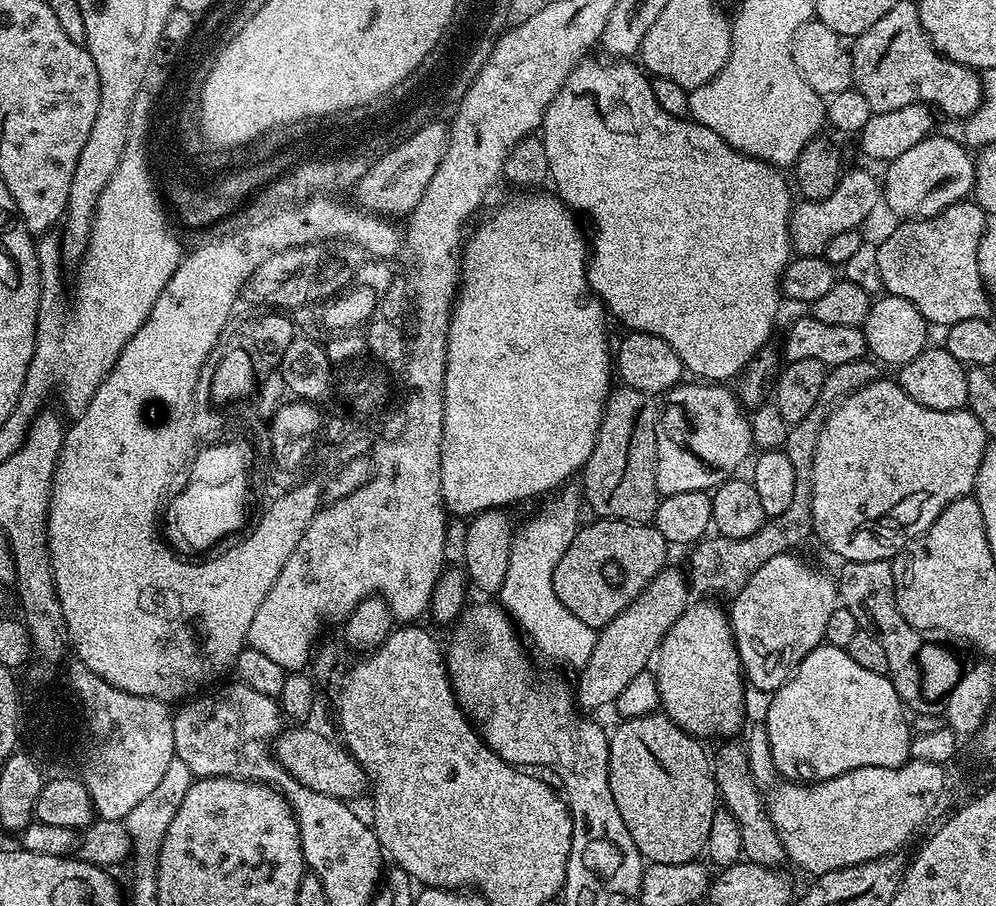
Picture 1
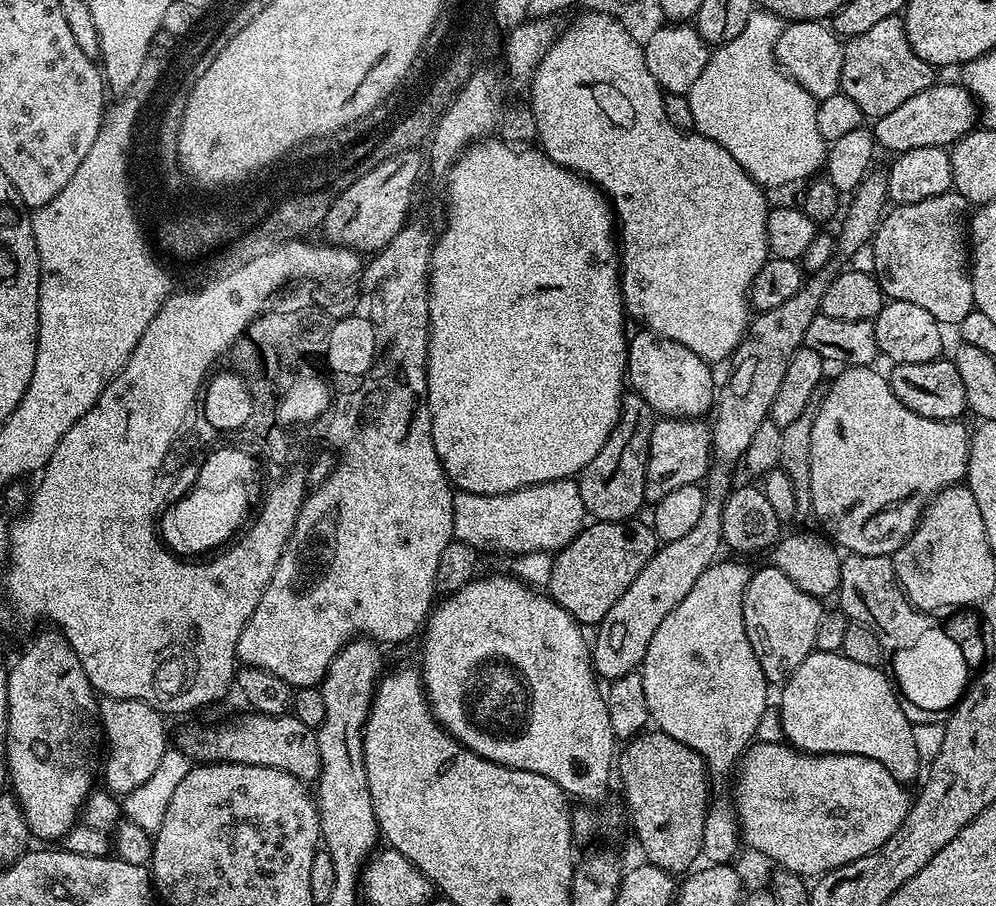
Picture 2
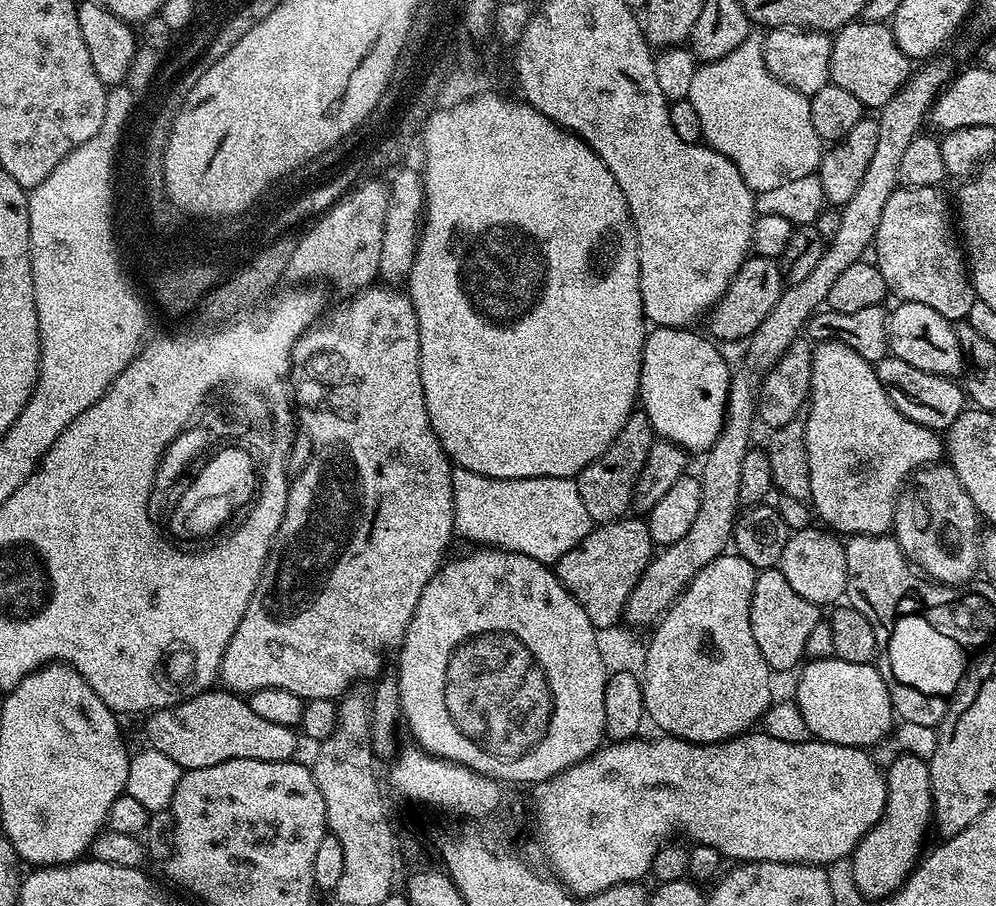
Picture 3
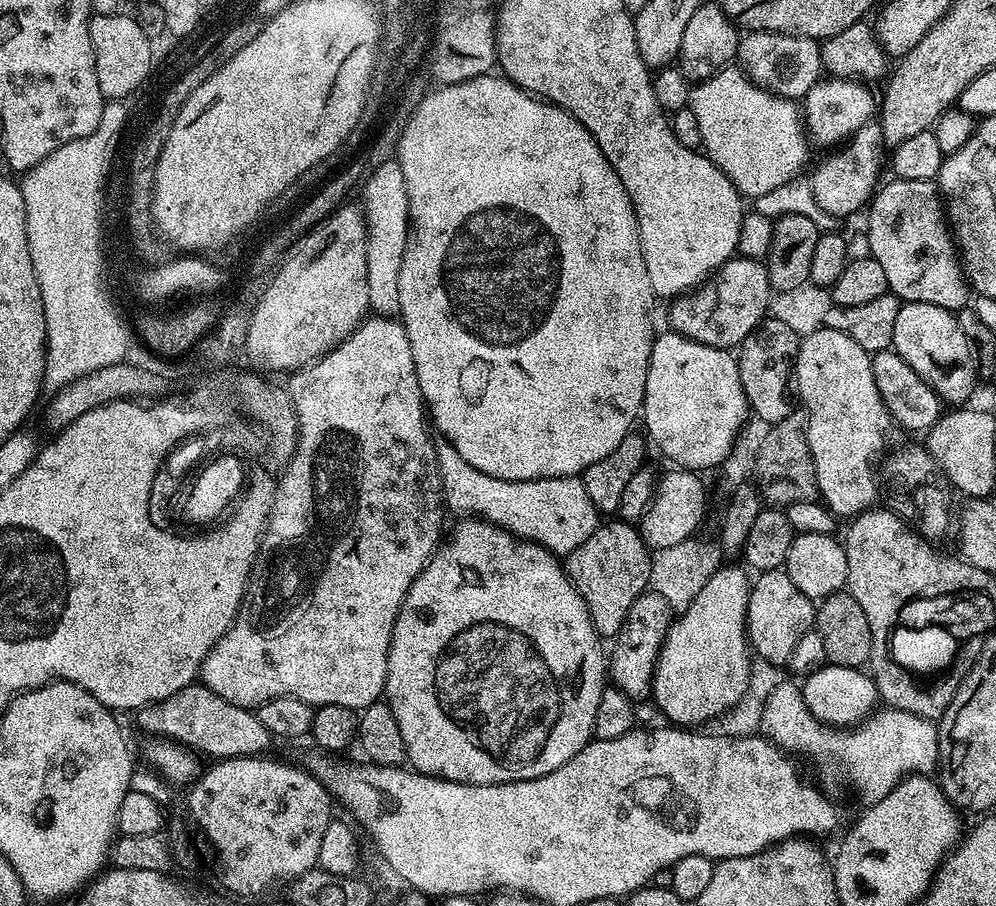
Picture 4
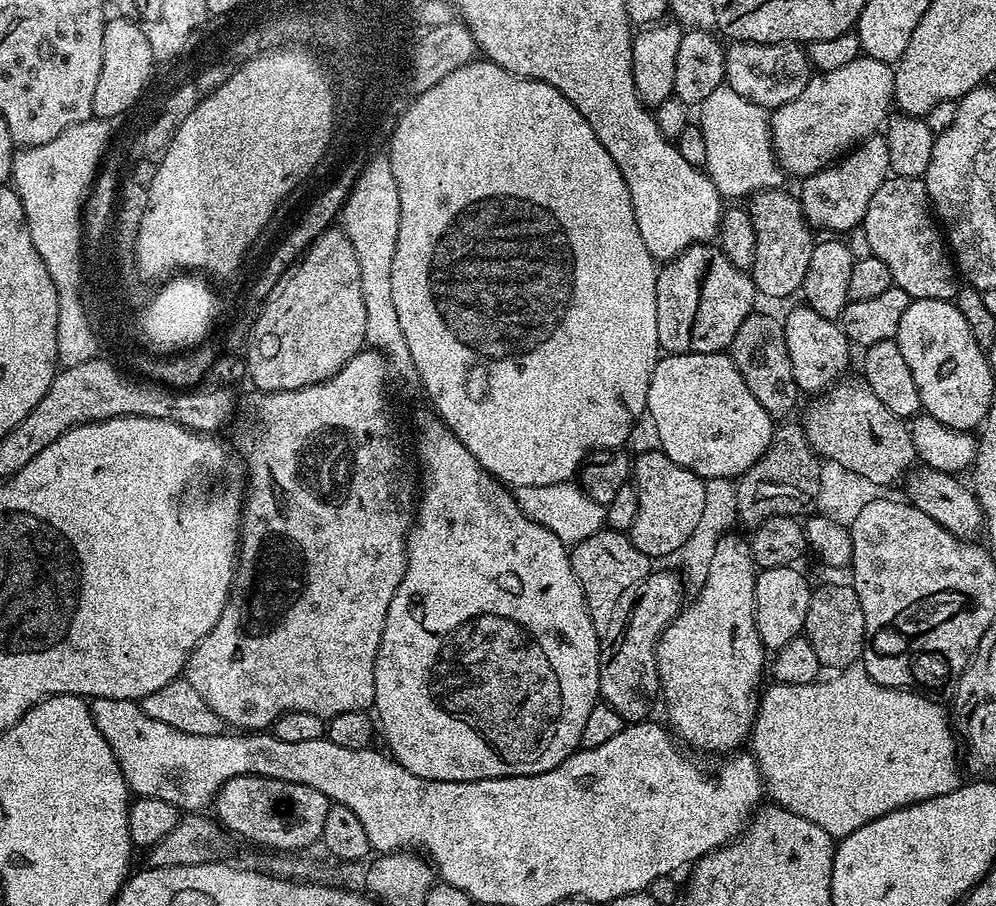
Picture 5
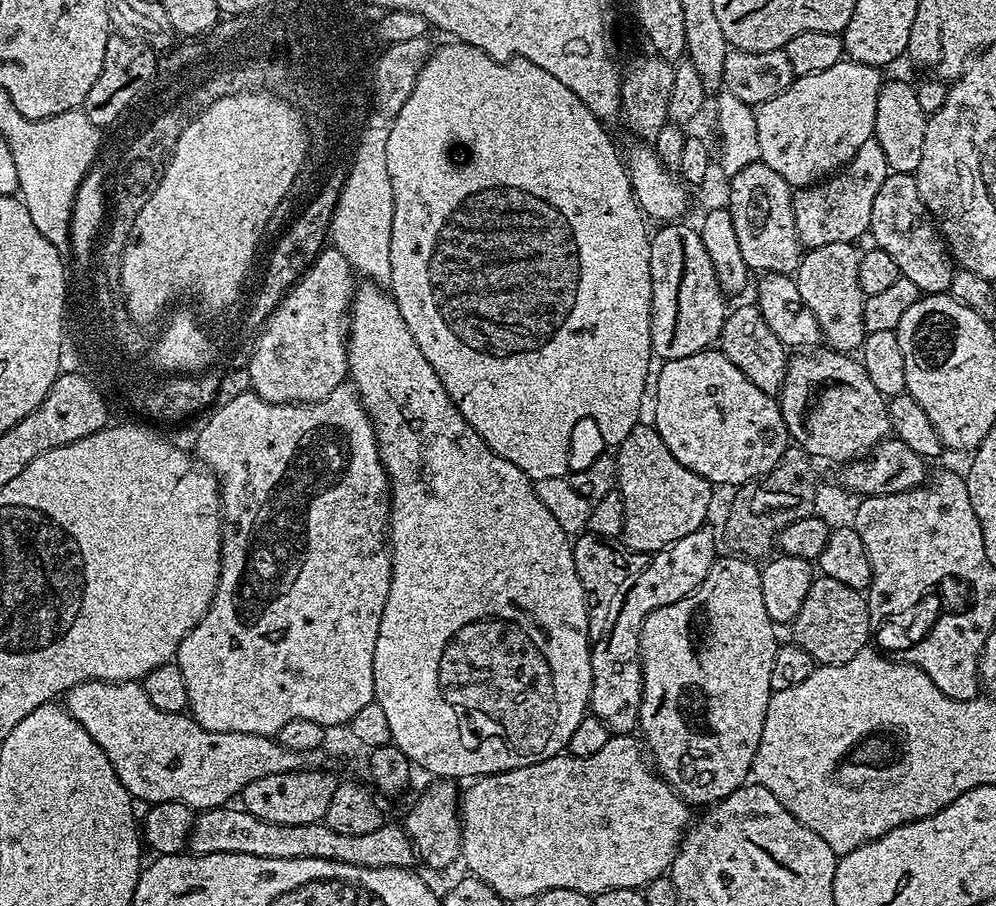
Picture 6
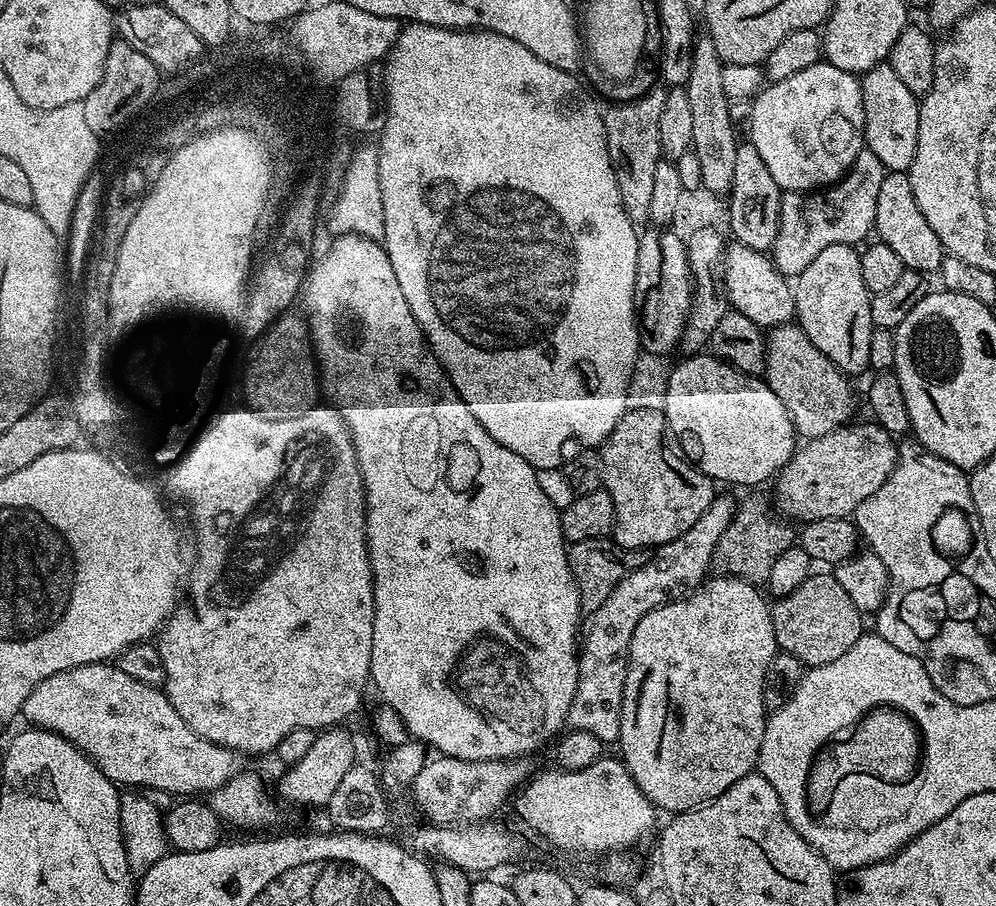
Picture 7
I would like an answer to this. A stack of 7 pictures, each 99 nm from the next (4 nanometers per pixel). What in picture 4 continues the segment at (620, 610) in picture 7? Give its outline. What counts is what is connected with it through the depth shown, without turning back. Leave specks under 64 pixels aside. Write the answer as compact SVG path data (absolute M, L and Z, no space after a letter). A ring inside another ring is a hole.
M646 590L642 593L642 595L640 595L640 597L636 599L636 601L634 602L634 606L630 606L630 610L626 614L626 618L624 619L623 626L620 627L620 629L618 630L618 634L611 641L612 652L610 648L610 655L607 657L607 660L606 660L606 676L607 676L607 679L610 681L611 687L617 688L618 690L620 690L622 694L626 696L626 698L632 700L633 702L641 702L640 700L644 700L646 698L648 700L649 697L653 695L652 682L655 678L656 661L659 658L660 648L664 644L664 639L666 639L668 630L673 624L673 621L674 621L674 613L673 613L671 605L668 604L666 598L660 596L658 593L653 592L651 590Z

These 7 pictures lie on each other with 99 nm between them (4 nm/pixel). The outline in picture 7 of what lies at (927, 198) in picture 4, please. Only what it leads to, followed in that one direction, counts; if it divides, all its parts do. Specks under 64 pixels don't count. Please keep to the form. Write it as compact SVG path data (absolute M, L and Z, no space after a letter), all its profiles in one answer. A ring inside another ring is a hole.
M888 172L882 178L882 186L878 190L878 206L874 232L879 243L890 246L898 258L902 258L905 269L909 272L936 274L946 255L938 234L926 222L922 210L918 210L918 202L914 202L914 190L910 186L907 172Z

